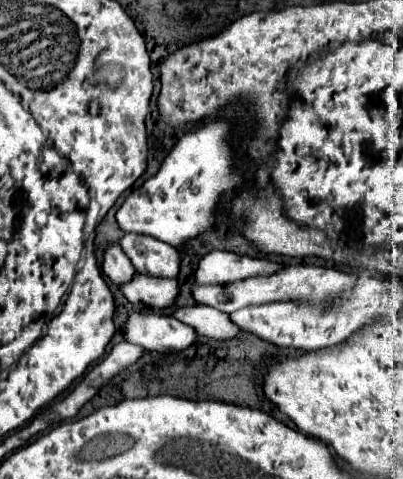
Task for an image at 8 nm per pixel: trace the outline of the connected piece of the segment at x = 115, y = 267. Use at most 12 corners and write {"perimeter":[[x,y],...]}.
{"perimeter":[[120,245],[106,247],[102,271],[118,287],[136,275]]}

